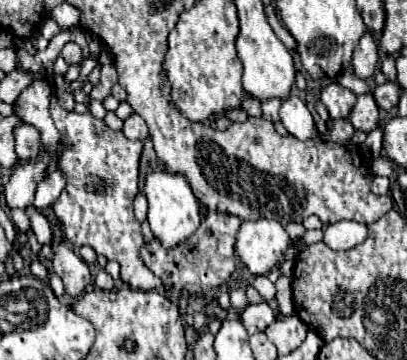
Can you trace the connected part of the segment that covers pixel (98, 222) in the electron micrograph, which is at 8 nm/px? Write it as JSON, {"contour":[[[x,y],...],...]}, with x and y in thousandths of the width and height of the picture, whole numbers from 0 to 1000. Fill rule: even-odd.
{"contour":[[[140,275],[125,281],[125,319],[140,347],[140,358],[155,358],[160,369],[160,414],[145,431],[145,464],[165,486],[165,514],[145,553],[130,564],[130,586],[155,619],[155,647],[160,664],[179,686],[204,686],[219,681],[233,692],[238,708],[258,708],[263,719],[278,719],[297,736],[297,781],[312,786],[322,803],[381,803],[396,792],[396,781],[342,725],[342,686],[351,681],[351,653],[346,653],[346,625],[327,603],[327,547],[337,542],[337,497],[342,497],[342,436],[351,397],[346,392],[317,392],[297,364],[268,358],[253,336],[238,336],[224,314],[179,314],[160,308]]]}

